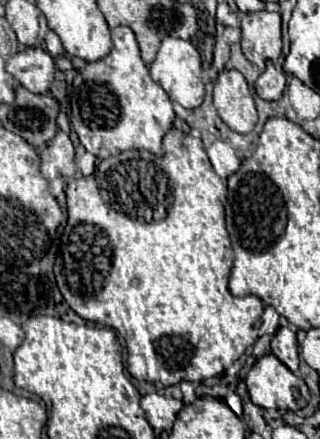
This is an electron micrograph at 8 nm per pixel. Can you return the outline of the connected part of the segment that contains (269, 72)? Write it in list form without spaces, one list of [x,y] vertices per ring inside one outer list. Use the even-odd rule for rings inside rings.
[[[267,60],[265,72],[255,80],[257,96],[271,102],[271,100],[279,100],[283,96],[283,90],[285,90],[285,72],[275,68],[275,64]]]

